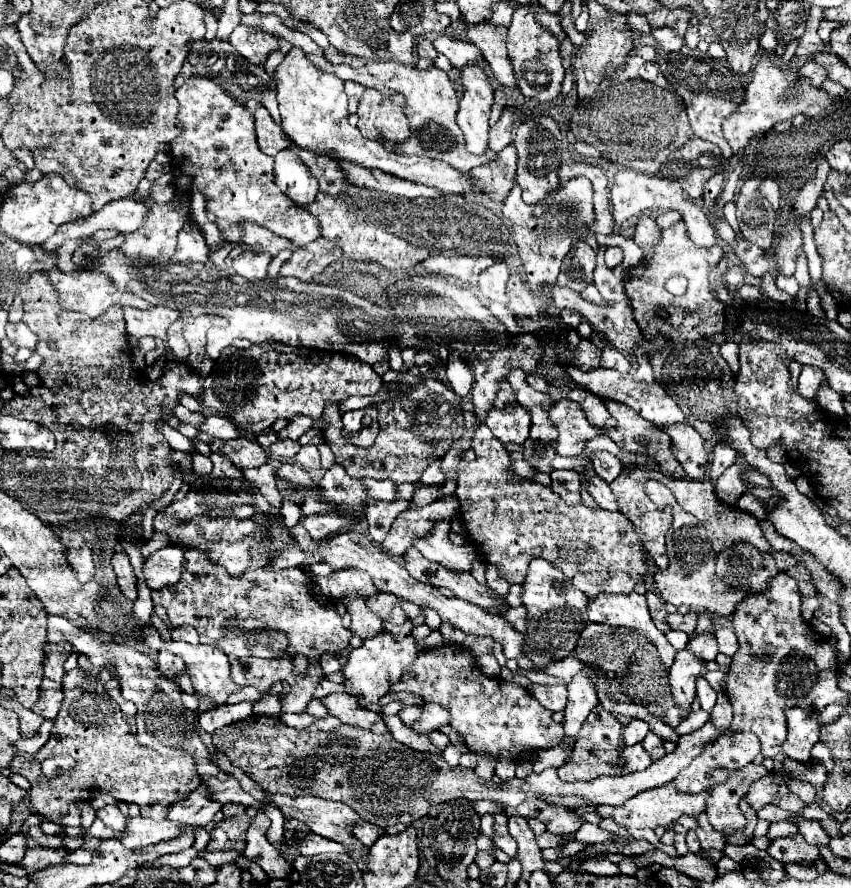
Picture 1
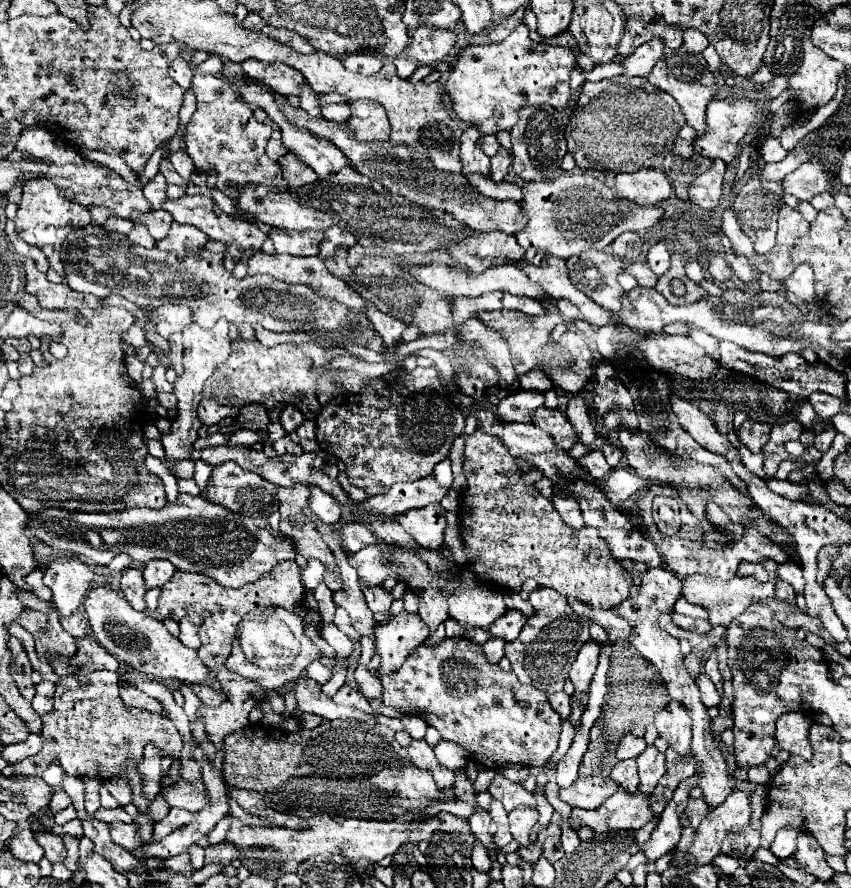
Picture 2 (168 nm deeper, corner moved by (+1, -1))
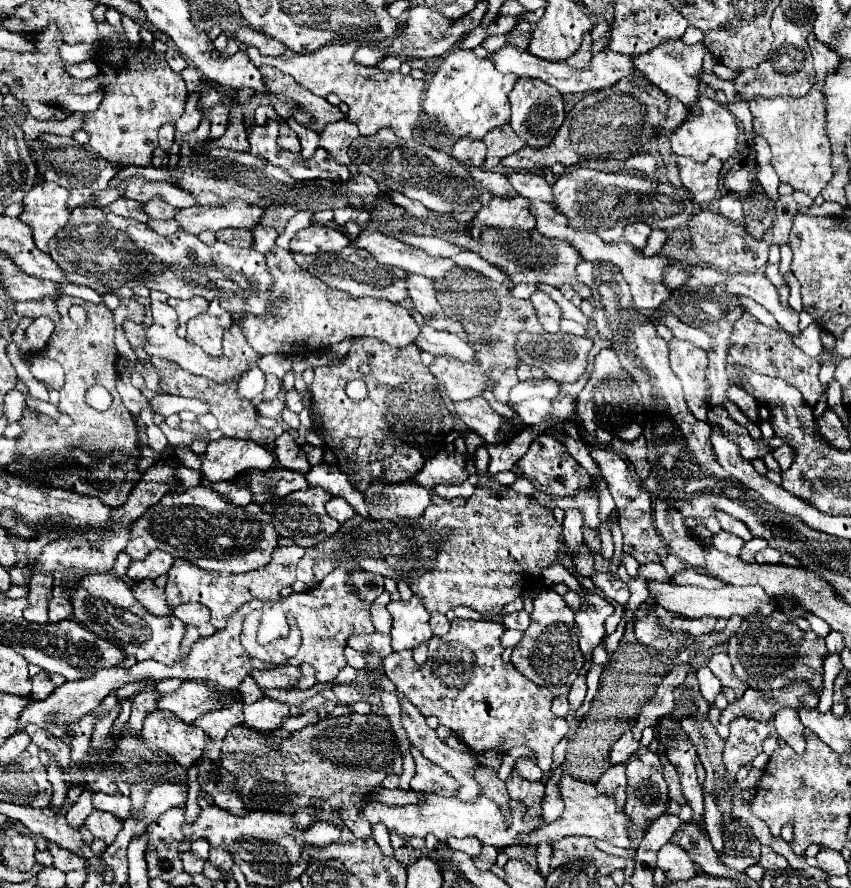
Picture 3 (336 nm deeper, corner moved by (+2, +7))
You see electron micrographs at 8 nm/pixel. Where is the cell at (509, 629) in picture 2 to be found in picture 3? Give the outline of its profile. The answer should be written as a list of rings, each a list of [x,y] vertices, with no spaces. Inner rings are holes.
[[[525,610],[521,612],[513,612],[513,614],[507,614],[503,616],[503,626],[505,628],[513,628],[513,630],[525,630],[529,626],[529,614]]]

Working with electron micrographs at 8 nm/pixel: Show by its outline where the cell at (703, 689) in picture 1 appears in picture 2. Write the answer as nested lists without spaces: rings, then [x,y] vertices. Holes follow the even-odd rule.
[[[702,672],[698,678],[696,678],[696,684],[698,684],[698,688],[700,688],[700,694],[702,694],[702,702],[708,706],[708,708],[712,708],[712,706],[720,706],[720,696],[718,696],[718,690],[716,690],[716,686],[712,684],[712,680]]]

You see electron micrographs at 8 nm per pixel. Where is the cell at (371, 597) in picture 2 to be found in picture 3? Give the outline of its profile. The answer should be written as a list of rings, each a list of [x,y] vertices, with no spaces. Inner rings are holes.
[[[385,590],[373,604],[371,604],[371,620],[373,620],[373,626],[377,632],[389,632],[389,626],[391,626],[391,616],[387,612],[387,604],[391,602],[389,598],[389,592]]]

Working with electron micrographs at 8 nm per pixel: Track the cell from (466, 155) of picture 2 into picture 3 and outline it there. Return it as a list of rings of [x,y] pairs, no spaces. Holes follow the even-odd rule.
[[[469,166],[469,172],[471,172],[471,176],[477,180],[477,182],[481,182],[489,192],[493,192],[495,196],[501,196],[501,198],[505,198],[505,196],[515,196],[515,192],[513,192],[513,188],[509,186],[509,182],[507,182],[507,178],[505,176],[501,176],[501,174],[497,174],[497,172],[489,172],[489,170],[485,170],[485,168],[473,168],[473,166]]]

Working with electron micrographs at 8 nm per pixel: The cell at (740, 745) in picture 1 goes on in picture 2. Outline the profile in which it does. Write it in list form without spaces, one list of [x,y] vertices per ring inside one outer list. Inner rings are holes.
[[[696,774],[690,776],[688,780],[684,780],[672,800],[668,802],[666,810],[662,812],[660,816],[660,822],[656,824],[656,828],[652,830],[650,834],[650,840],[646,844],[640,846],[640,852],[646,856],[646,864],[650,862],[656,862],[658,858],[662,858],[666,852],[670,852],[670,848],[674,848],[678,842],[680,842],[680,832],[682,832],[682,826],[680,826],[680,814],[682,814],[682,808],[688,800],[688,794],[690,794],[690,788],[696,786],[698,778]]]

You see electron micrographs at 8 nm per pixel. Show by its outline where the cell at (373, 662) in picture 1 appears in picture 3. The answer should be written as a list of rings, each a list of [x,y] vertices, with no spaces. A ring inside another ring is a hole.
[[[413,596],[409,602],[391,602],[387,610],[393,616],[393,626],[389,632],[393,650],[413,650],[431,640],[433,632],[429,626],[429,612],[423,608],[417,596]]]

